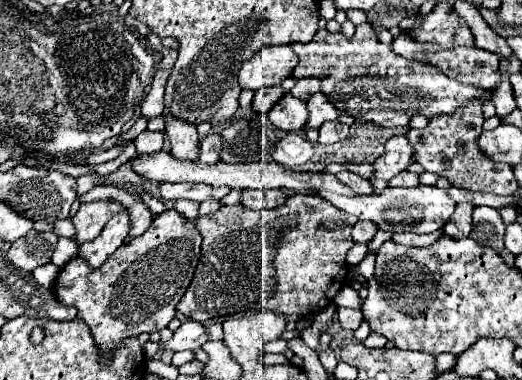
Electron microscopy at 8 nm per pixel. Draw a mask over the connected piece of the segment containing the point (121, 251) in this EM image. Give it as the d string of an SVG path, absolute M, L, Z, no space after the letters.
M175 209L153 217L151 227L141 237L123 243L99 269L91 271L83 259L71 259L59 273L53 293L59 303L77 307L95 343L103 353L117 349L121 339L139 333L153 333L173 319L175 305L185 295L201 255L201 235L193 221Z

